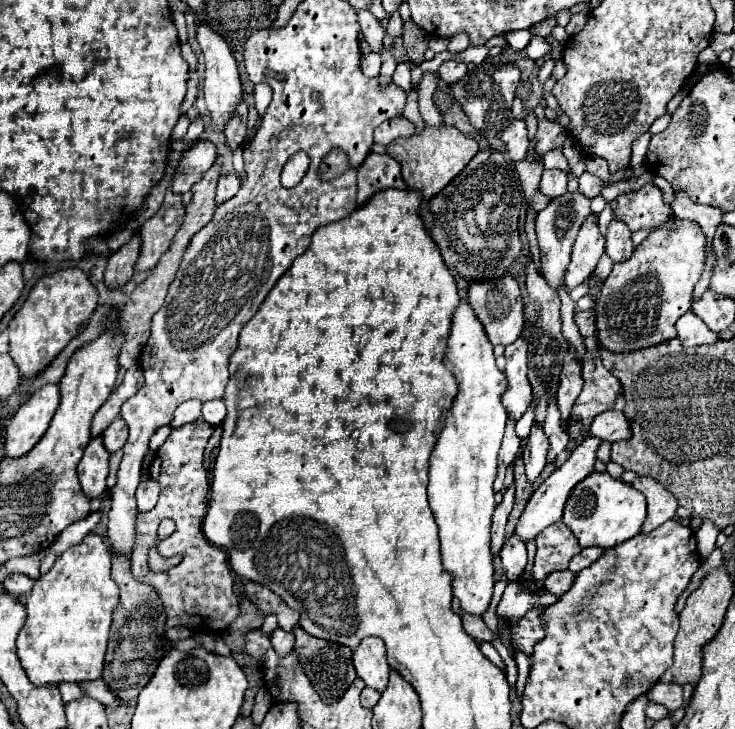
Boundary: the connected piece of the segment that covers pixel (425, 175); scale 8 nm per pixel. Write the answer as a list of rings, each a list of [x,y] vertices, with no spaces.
[[[452,126],[444,128],[424,128],[424,132],[414,134],[410,138],[398,138],[396,142],[386,146],[386,152],[396,158],[402,166],[402,176],[404,182],[412,188],[418,190],[424,200],[428,202],[434,194],[438,194],[442,188],[446,188],[464,168],[466,164],[474,158],[478,152],[478,142],[470,136],[464,136]]]

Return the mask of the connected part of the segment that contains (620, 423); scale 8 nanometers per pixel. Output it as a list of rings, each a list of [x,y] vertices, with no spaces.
[[[608,410],[594,418],[590,426],[590,434],[606,442],[620,442],[620,440],[628,440],[632,436],[632,430],[628,418],[620,410]]]

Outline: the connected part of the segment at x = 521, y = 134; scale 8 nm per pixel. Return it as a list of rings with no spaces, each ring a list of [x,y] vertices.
[[[514,120],[504,132],[502,132],[502,142],[506,144],[506,152],[510,160],[524,160],[528,154],[528,134],[526,134],[526,124],[524,120]]]

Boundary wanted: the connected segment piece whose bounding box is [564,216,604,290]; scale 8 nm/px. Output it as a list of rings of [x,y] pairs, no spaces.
[[[590,216],[586,220],[586,224],[582,224],[582,228],[576,236],[576,242],[572,248],[572,260],[570,260],[566,274],[564,274],[566,288],[572,290],[578,284],[582,284],[586,278],[590,278],[602,252],[604,252],[604,238],[598,230],[596,218]]]

